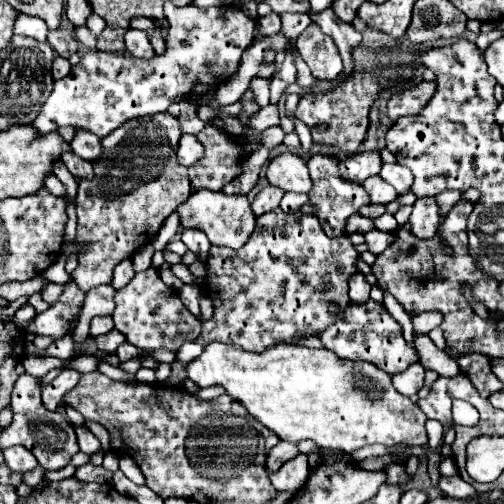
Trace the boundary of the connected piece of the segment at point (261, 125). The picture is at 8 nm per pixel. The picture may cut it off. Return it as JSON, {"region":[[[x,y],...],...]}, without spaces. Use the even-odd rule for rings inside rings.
{"region":[[[268,104],[261,108],[258,114],[252,116],[248,126],[256,128],[256,130],[263,132],[271,126],[278,125],[280,123],[280,113],[277,104]]]}

